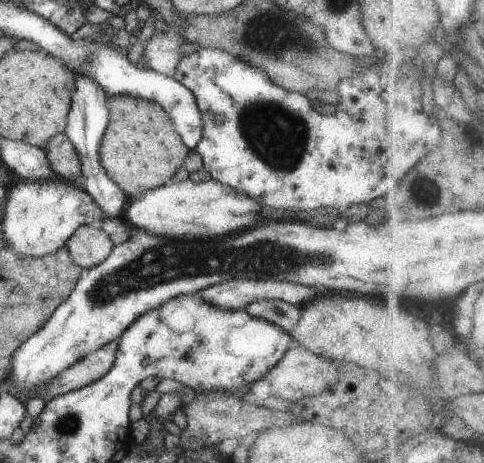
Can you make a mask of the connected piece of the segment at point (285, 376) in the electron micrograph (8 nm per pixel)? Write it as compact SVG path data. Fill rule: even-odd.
M294 344L288 348L286 354L283 354L274 368L271 368L264 376L260 377L260 380L251 385L249 391L259 399L266 399L272 395L281 399L297 401L305 396L319 396L326 389L331 389L329 384L337 382L337 366L339 363L323 359L304 347Z

